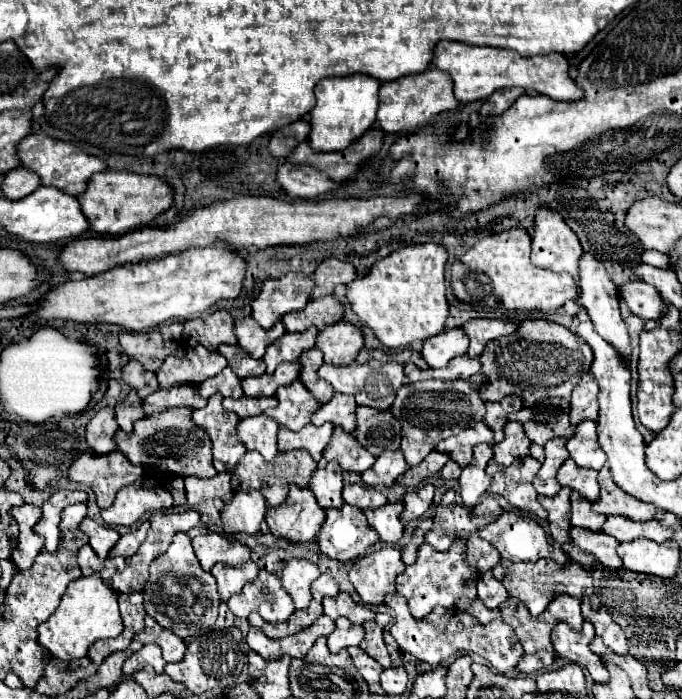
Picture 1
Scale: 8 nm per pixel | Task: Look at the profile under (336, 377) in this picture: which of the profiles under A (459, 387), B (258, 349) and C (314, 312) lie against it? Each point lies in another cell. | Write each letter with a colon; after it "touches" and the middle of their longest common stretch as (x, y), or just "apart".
A: touches (395, 395)
B: apart
C: apart

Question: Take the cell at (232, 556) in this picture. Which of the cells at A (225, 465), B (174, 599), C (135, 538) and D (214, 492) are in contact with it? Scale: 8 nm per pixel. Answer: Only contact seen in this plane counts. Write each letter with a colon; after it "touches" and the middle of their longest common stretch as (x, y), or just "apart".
A: apart
B: touches (197, 558)
C: apart
D: apart

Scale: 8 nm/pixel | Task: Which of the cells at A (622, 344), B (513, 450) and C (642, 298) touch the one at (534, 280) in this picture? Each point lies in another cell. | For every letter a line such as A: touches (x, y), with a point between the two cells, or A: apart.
A: touches (577, 289)
B: apart
C: apart

